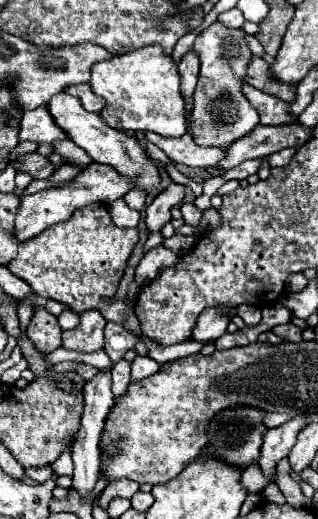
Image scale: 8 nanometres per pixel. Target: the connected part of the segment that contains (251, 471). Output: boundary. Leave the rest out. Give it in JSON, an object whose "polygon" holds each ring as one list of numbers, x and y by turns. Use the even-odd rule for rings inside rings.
{"polygon":[[257,464,243,470,243,486,249,492,257,492,259,494,259,490,263,490,271,482,277,482,277,470,273,470,273,476,269,476,269,478,261,472,261,468]]}

